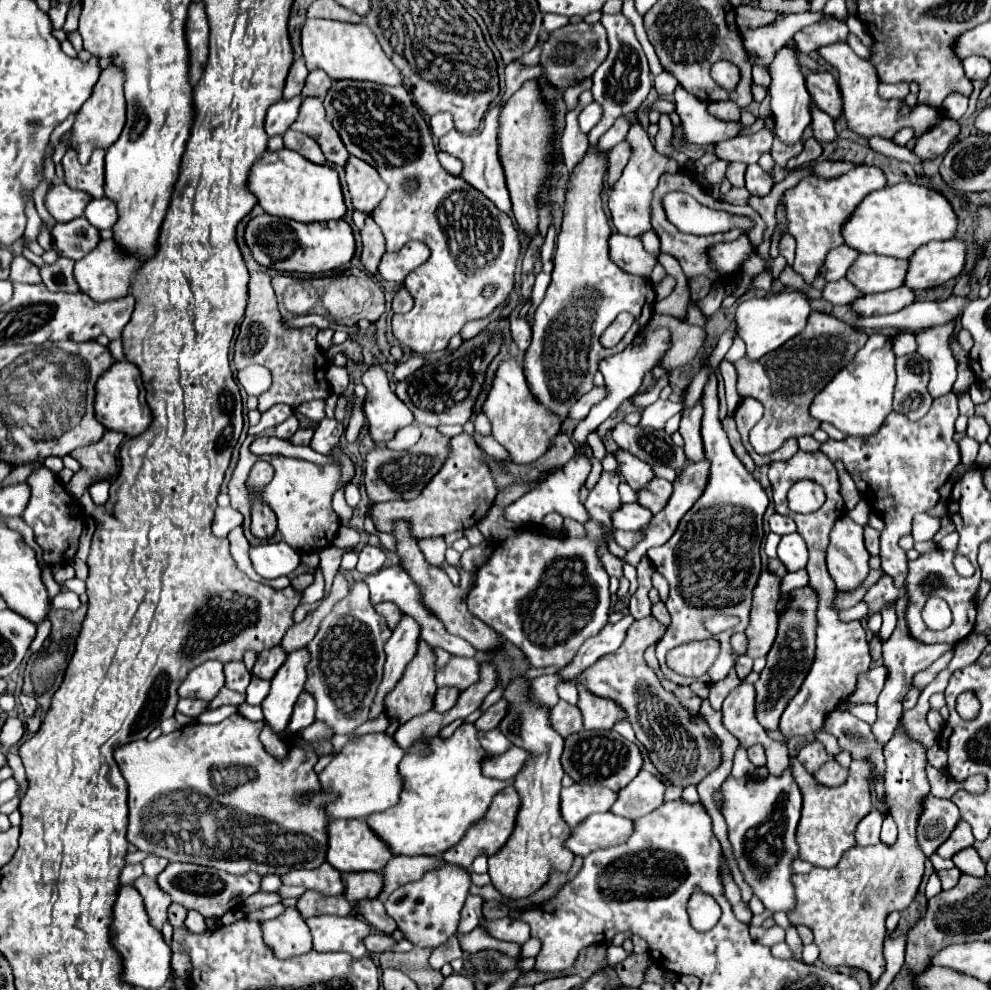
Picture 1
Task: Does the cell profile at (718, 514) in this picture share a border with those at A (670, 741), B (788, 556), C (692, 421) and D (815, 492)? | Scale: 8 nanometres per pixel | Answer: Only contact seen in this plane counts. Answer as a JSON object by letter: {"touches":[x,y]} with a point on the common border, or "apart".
{"A":{"touches":[663,635]},"B":"apart","C":{"touches":[700,428]},"D":"apart"}

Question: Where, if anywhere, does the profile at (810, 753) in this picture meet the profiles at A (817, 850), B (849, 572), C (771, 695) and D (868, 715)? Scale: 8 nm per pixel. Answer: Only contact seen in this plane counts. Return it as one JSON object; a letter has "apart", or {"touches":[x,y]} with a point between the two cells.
{"A":{"touches":[802,765]},"B":"apart","C":"apart","D":"apart"}

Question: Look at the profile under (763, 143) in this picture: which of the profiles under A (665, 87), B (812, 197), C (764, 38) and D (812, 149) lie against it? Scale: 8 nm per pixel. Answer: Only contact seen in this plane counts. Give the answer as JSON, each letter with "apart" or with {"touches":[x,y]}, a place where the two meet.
{"A":"apart","B":"apart","C":"apart","D":"apart"}

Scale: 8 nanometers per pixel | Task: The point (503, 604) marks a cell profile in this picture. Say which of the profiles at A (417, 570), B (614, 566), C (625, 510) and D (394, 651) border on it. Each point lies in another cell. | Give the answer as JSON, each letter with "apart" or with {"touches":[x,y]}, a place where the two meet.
{"A":{"touches":[479,617]},"B":{"touches":[598,557]},"C":{"touches":[612,512]},"D":"apart"}

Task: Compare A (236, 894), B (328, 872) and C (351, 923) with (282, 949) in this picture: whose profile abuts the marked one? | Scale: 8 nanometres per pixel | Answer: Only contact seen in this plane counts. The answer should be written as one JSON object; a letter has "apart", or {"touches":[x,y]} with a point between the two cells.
{"A":"apart","B":"apart","C":{"touches":[309,932]}}

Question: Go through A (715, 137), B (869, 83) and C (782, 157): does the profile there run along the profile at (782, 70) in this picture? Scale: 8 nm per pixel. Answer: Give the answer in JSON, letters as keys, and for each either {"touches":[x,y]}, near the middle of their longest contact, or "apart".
{"A":"apart","B":"apart","C":{"touches":[785,143]}}

